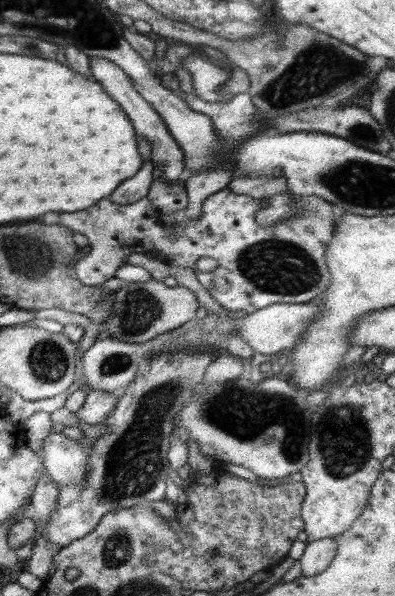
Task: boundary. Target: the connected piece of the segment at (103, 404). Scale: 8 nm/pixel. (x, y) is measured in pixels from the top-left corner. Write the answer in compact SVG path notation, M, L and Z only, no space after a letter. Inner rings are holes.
M88 390L83 407L75 413L77 424L95 425L105 422L119 401L120 395L120 392L107 393L101 390Z

